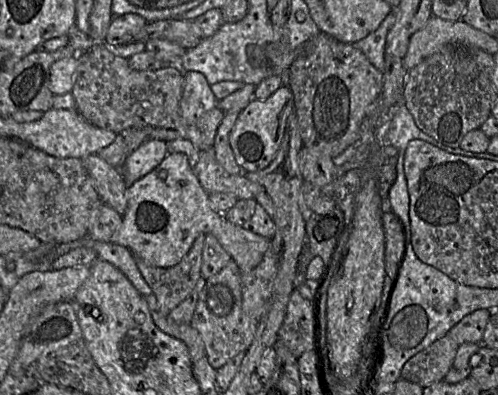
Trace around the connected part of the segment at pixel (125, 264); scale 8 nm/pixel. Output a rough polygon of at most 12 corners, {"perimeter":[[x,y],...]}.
{"perimeter":[[87,236],[76,248],[91,246],[99,259],[118,268],[145,297],[152,315],[156,297],[129,248]]}

